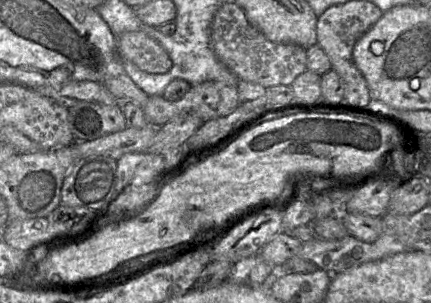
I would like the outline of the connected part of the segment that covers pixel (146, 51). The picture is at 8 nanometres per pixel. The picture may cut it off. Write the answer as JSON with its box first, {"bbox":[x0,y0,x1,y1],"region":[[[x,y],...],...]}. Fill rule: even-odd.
{"bbox":[116,31,172,74],"region":[[[141,31],[125,32],[116,37],[116,41],[121,59],[133,63],[144,72],[164,74],[172,67],[165,49]]]}

